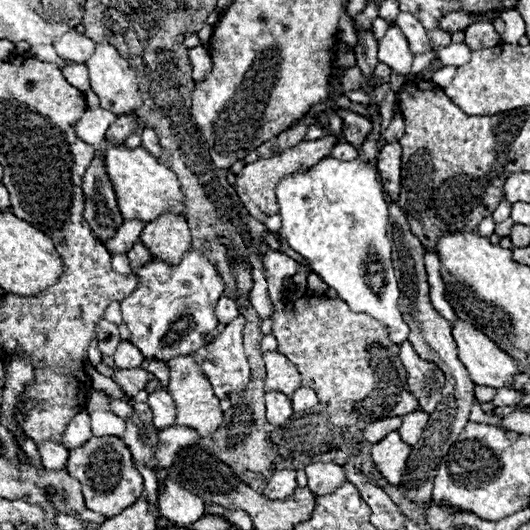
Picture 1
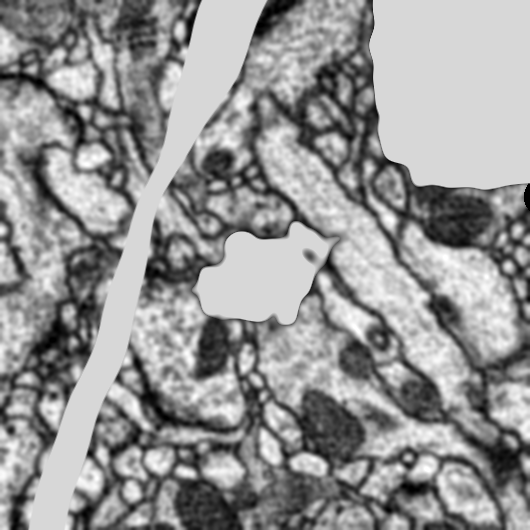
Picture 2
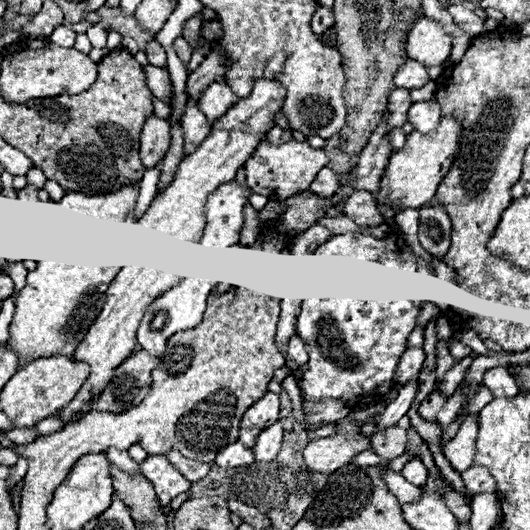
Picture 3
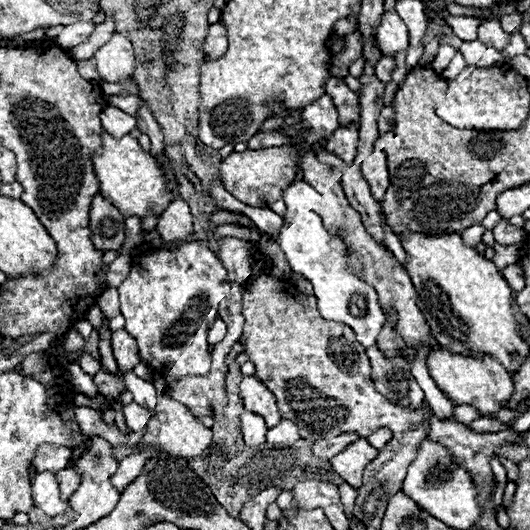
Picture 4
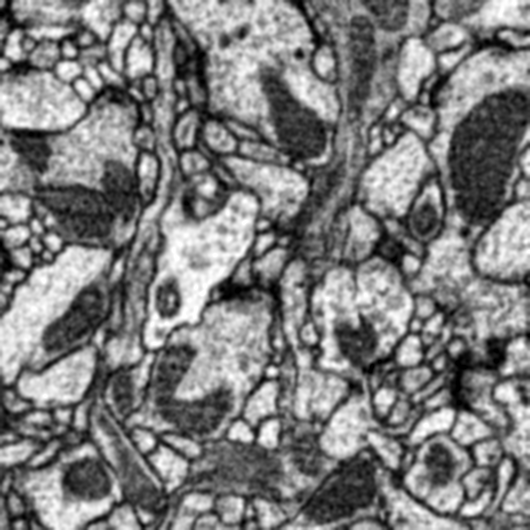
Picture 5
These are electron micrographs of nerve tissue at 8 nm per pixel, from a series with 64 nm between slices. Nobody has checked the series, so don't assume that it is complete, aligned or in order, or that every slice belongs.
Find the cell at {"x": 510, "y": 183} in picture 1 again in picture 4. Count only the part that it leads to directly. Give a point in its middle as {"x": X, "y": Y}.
{"x": 512, "y": 202}

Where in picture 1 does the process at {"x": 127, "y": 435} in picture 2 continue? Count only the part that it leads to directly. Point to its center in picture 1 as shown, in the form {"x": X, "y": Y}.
{"x": 131, "y": 382}

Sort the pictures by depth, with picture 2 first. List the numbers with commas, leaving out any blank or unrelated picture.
2, 3, 4, 5, 1

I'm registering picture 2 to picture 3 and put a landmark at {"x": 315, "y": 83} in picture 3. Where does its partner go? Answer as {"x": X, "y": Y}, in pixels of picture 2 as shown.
{"x": 230, "y": 135}

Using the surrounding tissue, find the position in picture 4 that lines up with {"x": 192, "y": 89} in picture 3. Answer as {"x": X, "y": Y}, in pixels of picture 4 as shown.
{"x": 348, "y": 102}

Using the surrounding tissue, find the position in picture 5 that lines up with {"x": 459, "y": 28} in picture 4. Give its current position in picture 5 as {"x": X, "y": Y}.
{"x": 77, "y": 45}

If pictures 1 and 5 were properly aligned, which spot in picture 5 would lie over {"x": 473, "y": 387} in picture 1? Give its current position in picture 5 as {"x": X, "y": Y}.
{"x": 80, "y": 405}

